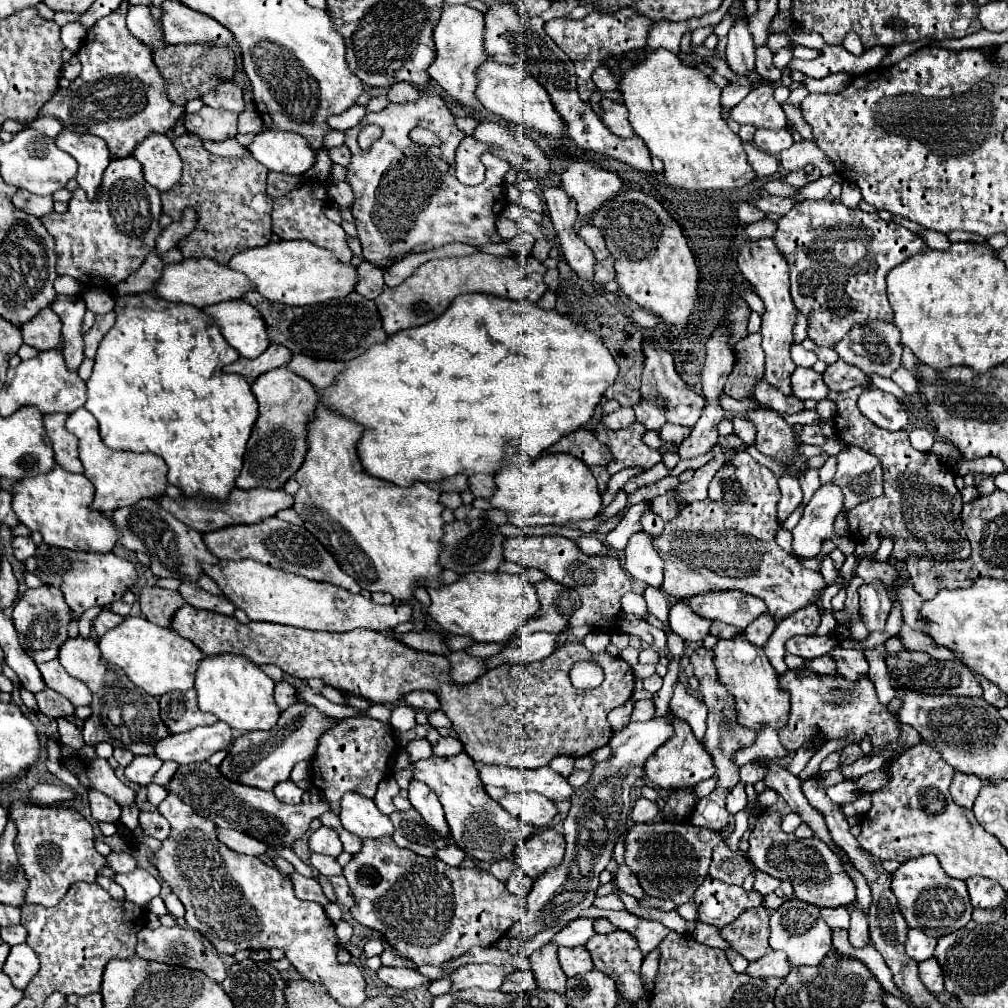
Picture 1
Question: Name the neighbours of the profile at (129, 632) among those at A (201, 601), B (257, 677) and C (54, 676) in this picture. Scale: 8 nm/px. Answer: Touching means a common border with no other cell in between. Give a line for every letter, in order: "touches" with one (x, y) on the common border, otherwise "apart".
A: apart
B: touches (196, 670)
C: apart

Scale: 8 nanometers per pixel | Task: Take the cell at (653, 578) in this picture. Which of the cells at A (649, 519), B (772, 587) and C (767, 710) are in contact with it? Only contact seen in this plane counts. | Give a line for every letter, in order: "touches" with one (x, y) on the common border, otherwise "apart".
A: touches (647, 532)
B: touches (662, 560)
C: apart

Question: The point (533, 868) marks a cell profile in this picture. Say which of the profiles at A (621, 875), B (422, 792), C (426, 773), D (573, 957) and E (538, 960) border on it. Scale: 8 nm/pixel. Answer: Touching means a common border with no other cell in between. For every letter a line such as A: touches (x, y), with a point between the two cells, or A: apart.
A: apart
B: apart
C: touches (519, 842)
D: apart
E: apart

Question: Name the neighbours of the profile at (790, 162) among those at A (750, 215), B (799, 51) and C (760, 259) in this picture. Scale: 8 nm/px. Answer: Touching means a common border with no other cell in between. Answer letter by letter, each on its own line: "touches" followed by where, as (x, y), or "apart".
A: apart
B: apart
C: apart

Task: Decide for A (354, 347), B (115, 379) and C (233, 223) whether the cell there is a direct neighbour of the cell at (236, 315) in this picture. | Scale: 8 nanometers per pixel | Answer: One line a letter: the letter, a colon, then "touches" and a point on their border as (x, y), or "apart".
A: touches (260, 316)
B: touches (221, 332)
C: apart

